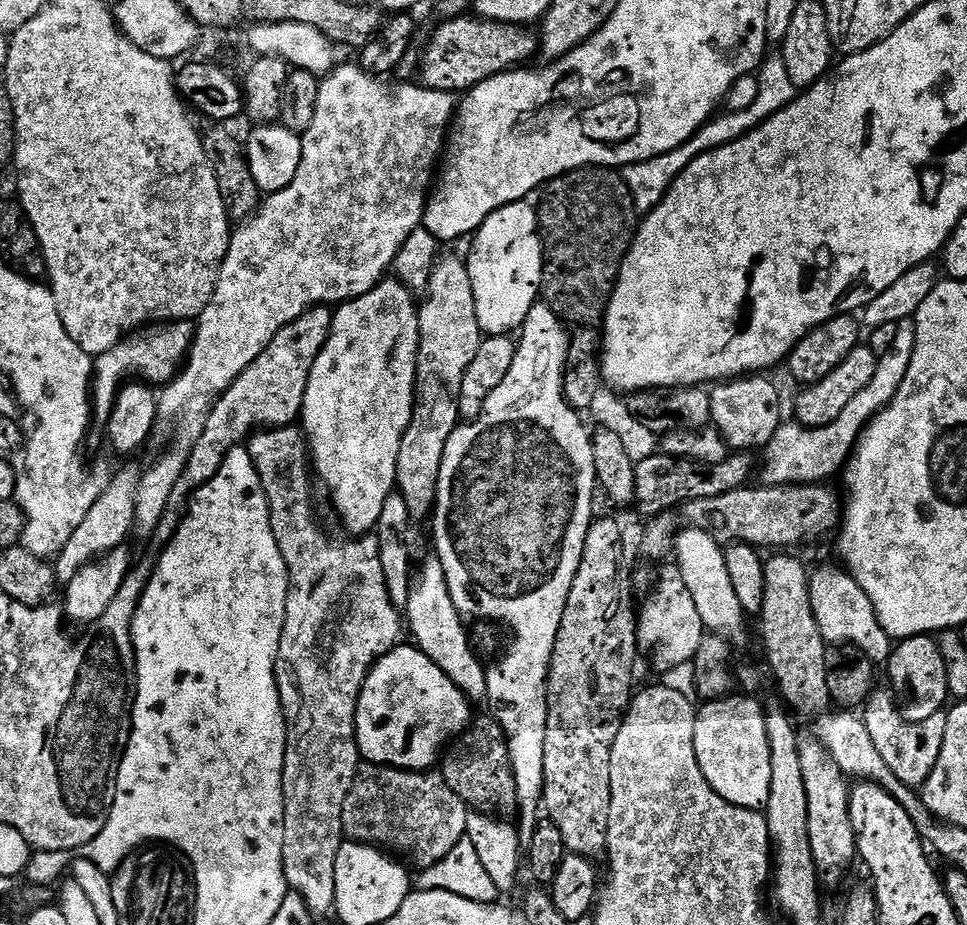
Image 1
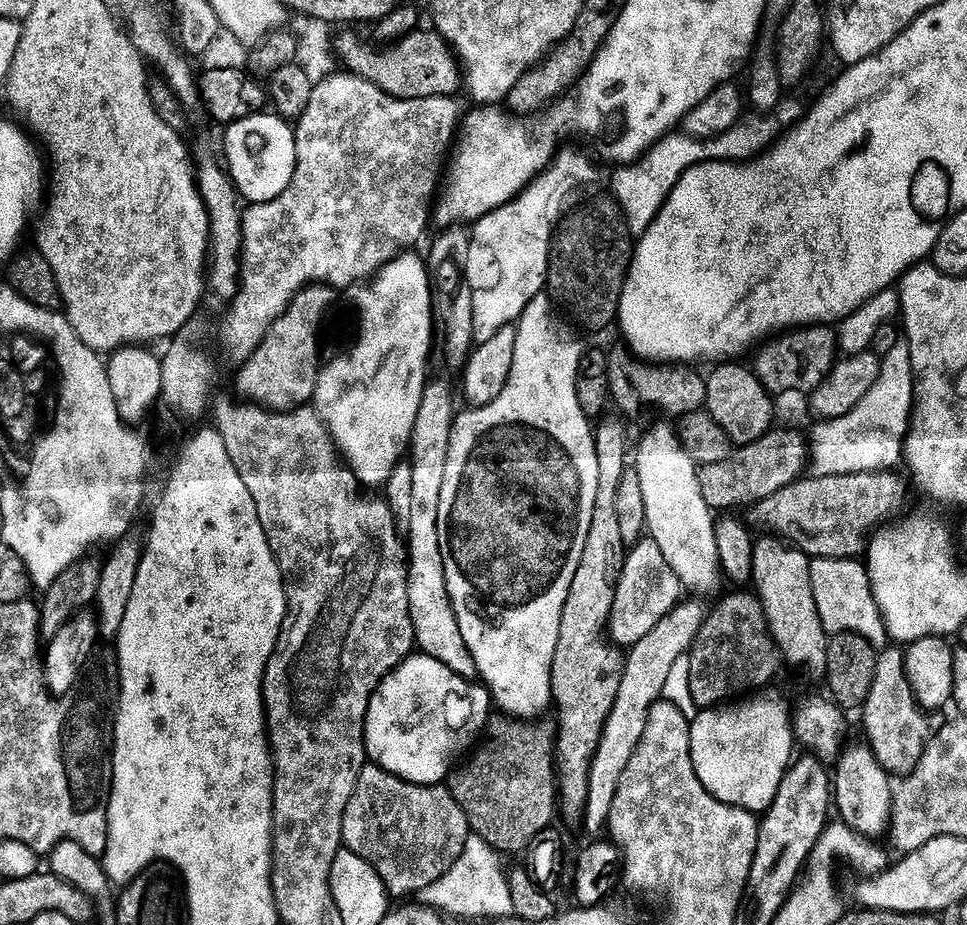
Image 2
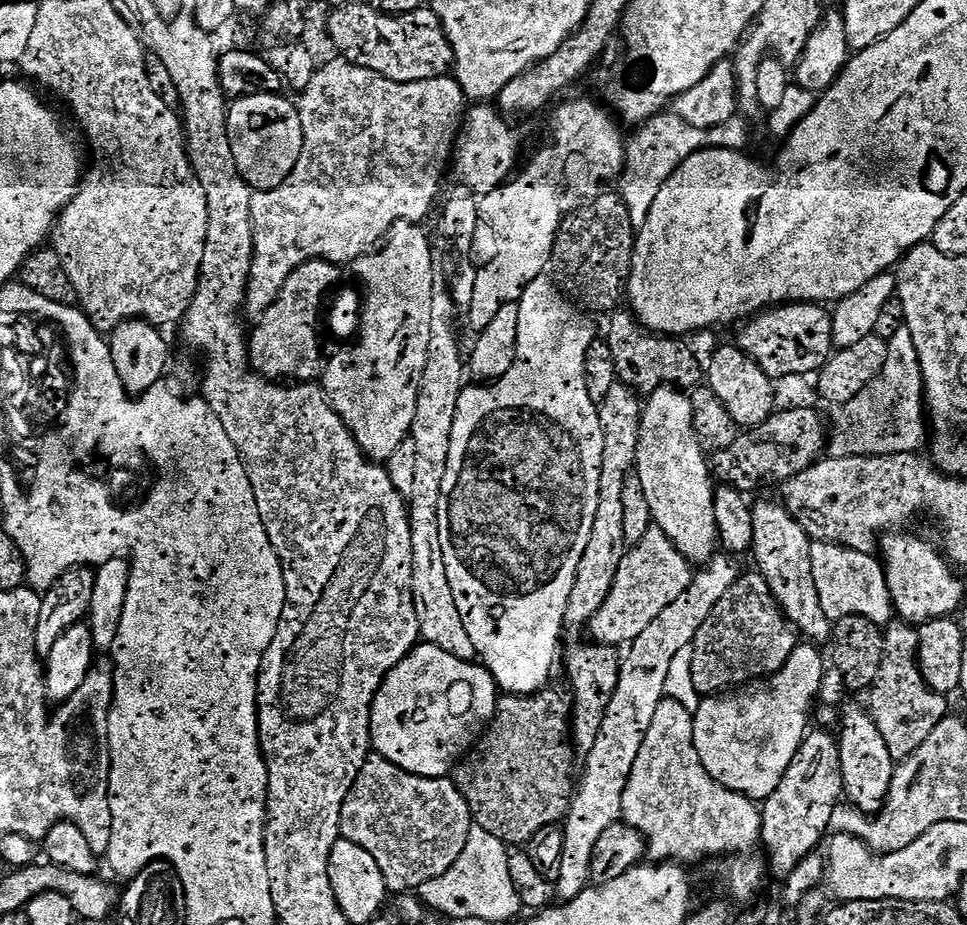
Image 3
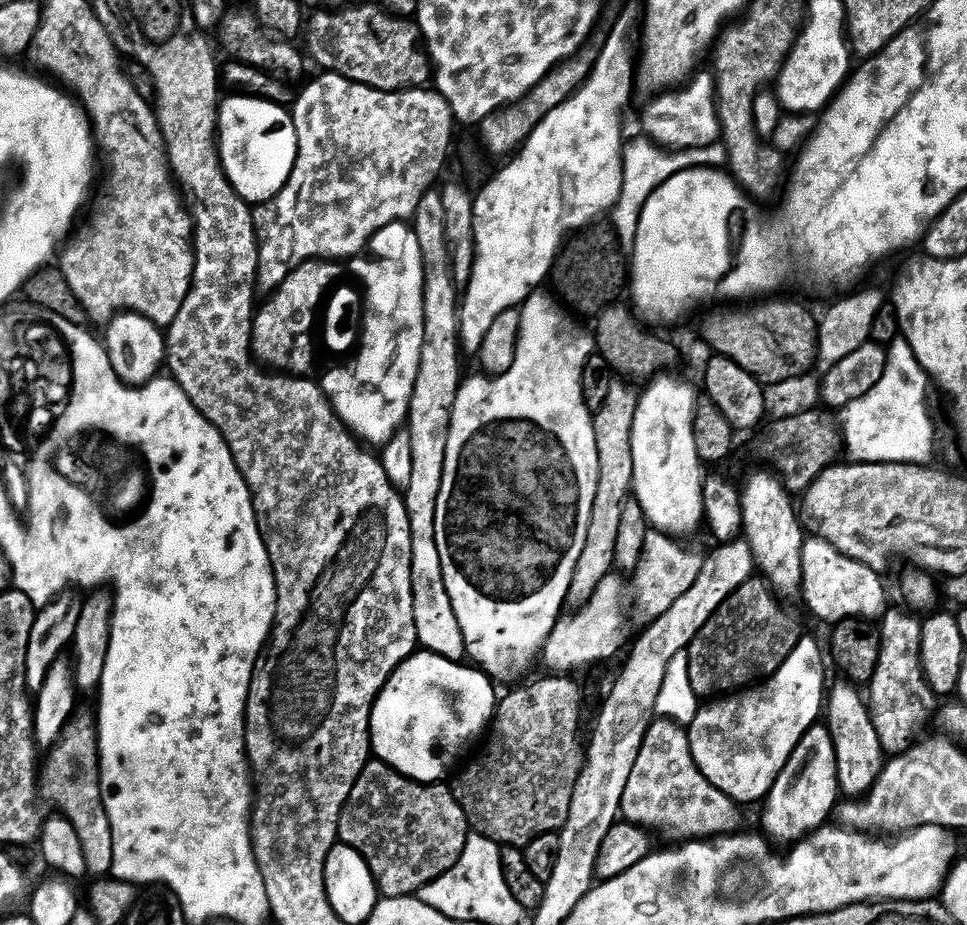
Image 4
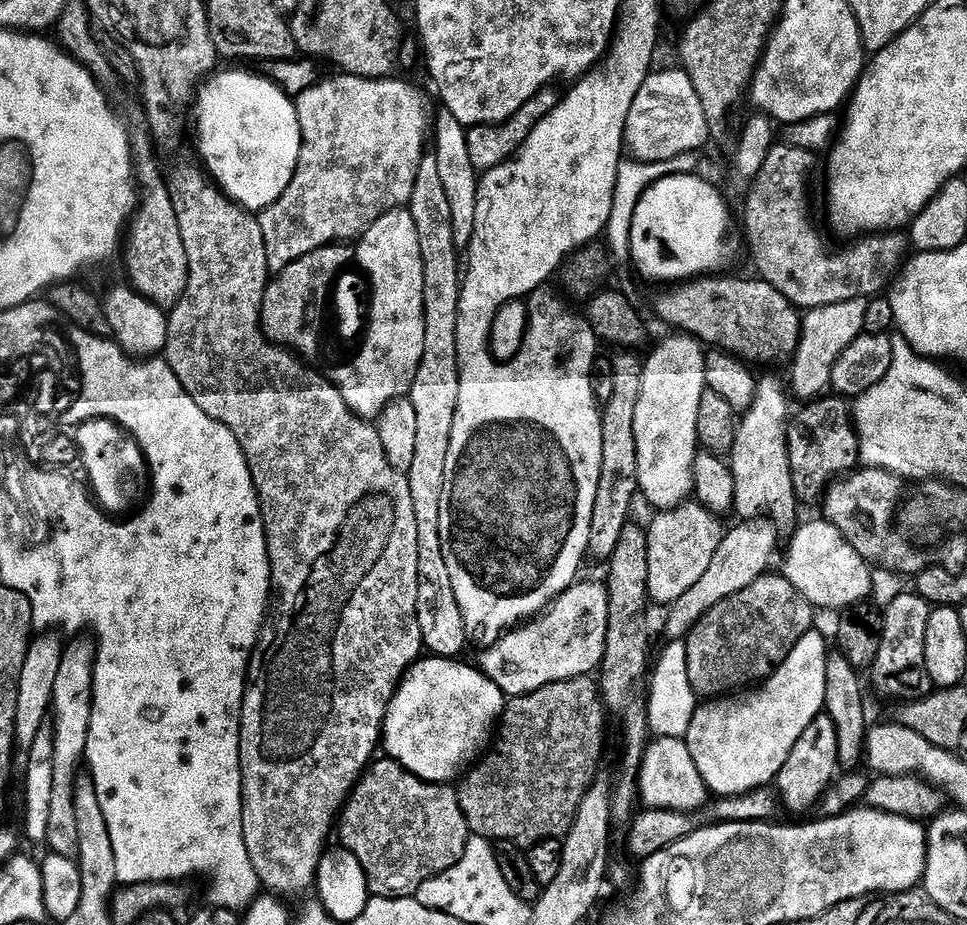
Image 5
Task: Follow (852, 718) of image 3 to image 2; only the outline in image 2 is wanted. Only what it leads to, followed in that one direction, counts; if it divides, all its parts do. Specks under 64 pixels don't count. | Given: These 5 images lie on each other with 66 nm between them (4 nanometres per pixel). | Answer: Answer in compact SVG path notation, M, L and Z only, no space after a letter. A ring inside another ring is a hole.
M871 747L843 749L834 768L834 804L840 807L839 815L845 824L856 830L887 829L892 823L893 791L890 773L880 765L880 757Z

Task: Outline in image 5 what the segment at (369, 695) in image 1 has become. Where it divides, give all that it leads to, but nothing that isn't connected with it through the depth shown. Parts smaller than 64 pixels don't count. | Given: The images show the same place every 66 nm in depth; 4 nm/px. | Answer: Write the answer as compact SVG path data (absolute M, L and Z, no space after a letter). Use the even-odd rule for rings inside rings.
M421 658L404 673L404 678L400 682L400 687L396 690L396 696L392 699L388 707L388 717L384 720L384 731L382 733L383 751L388 751L387 755L408 772L413 772L419 780L427 780L433 784L448 784L456 775L467 773L469 769L477 763L478 758L487 753L500 723L500 717L504 714L506 707L506 697L502 689L495 682L484 675L477 667L468 664L459 664L461 661L456 658Z

